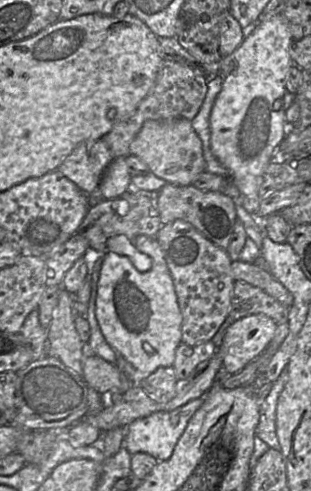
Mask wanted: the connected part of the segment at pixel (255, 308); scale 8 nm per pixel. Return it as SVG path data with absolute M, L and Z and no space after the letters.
M235 281L234 289L231 297L231 309L227 317L232 318L232 323L243 317L262 313L273 319L278 325L288 324L289 321L289 308L282 305L276 299L268 295L262 289L253 286L243 281Z

